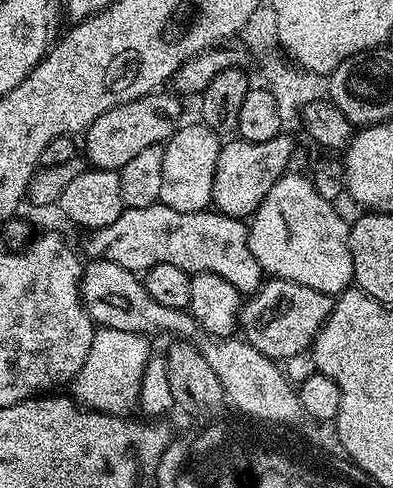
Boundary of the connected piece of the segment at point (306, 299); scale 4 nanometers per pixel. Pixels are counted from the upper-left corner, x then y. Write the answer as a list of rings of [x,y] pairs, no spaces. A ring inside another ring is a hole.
[[[270,278],[263,281],[256,293],[243,301],[240,334],[264,356],[285,360],[297,354],[305,354],[313,347],[314,338],[328,320],[333,307],[334,298],[331,295],[304,288],[304,284],[296,284],[292,280]]]

